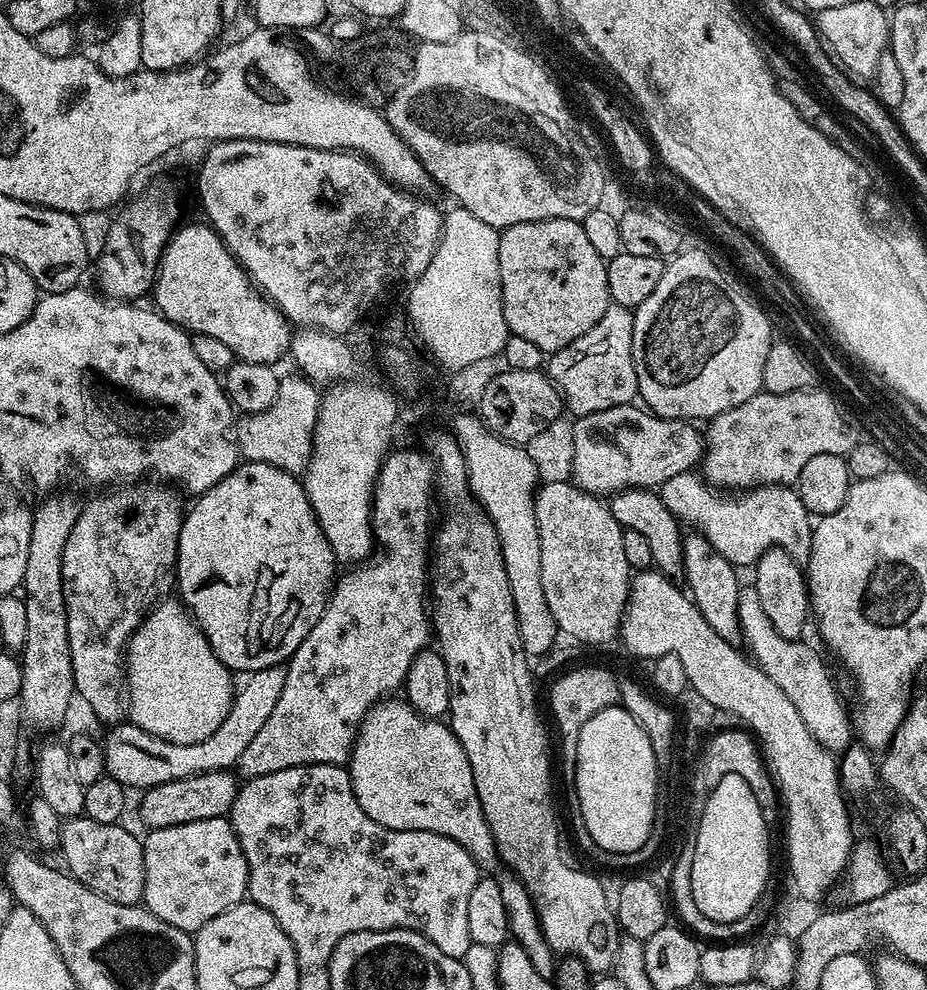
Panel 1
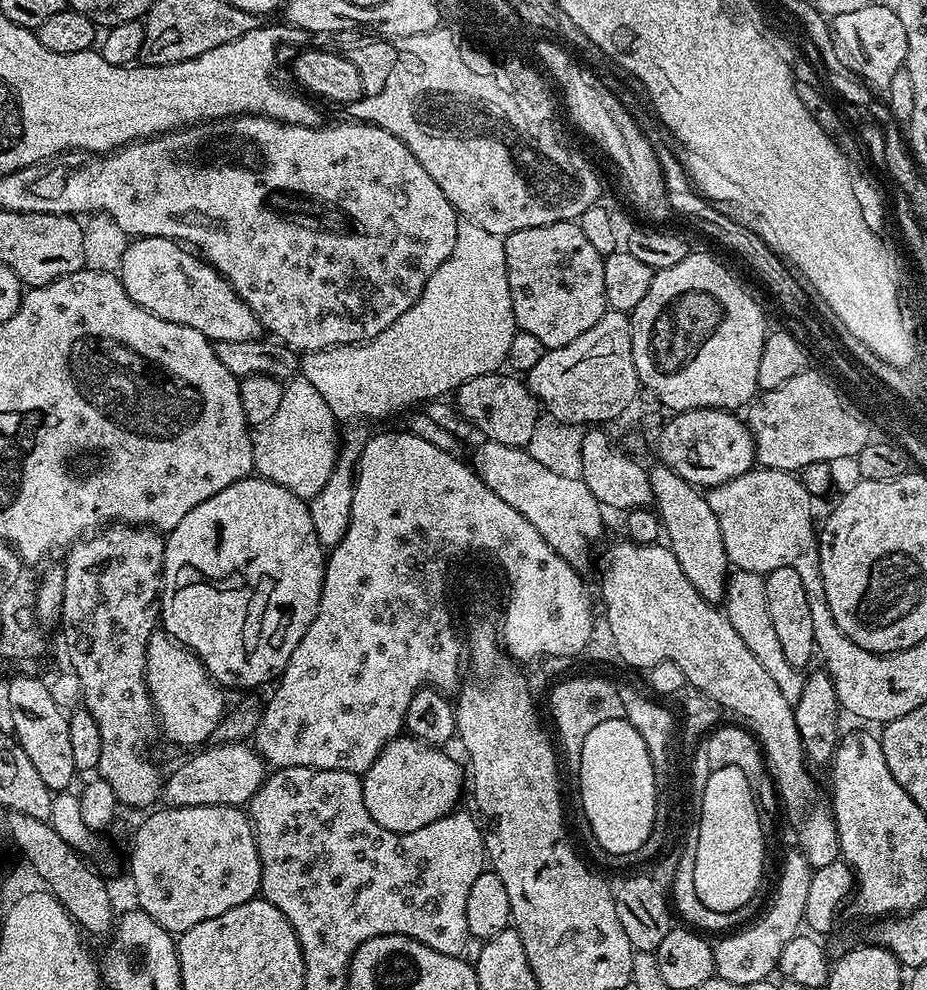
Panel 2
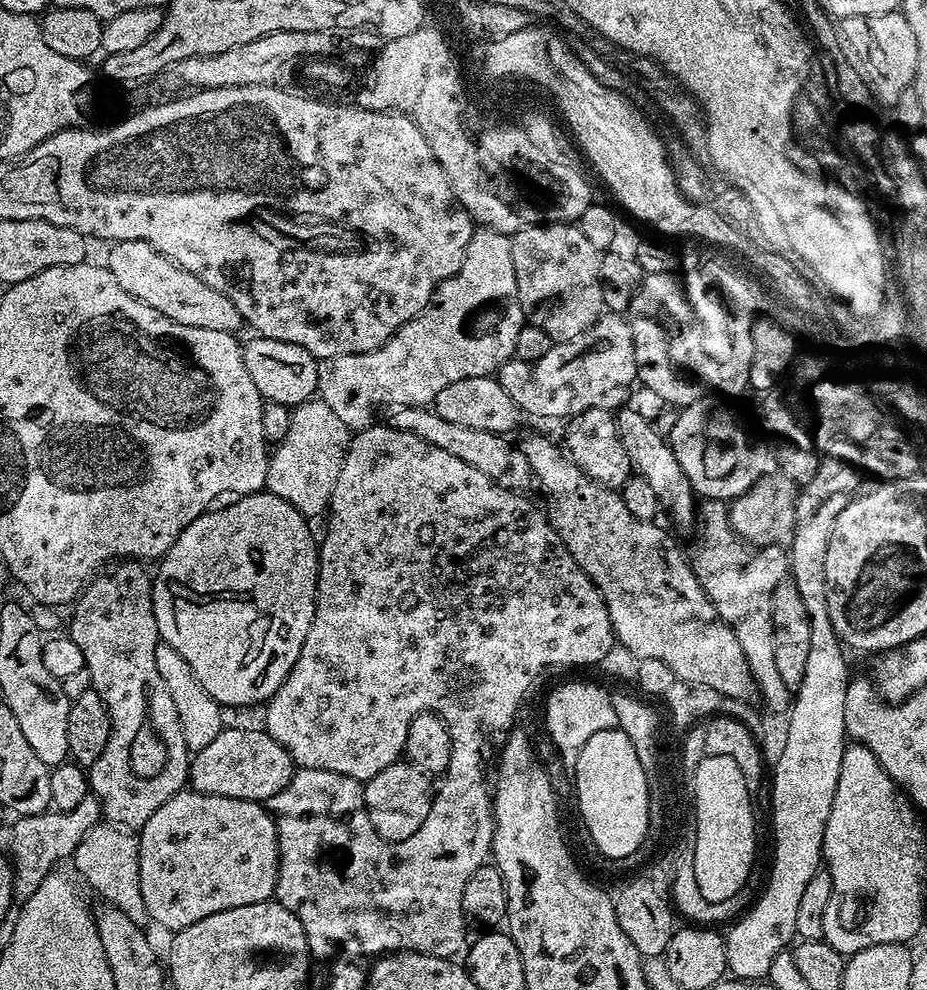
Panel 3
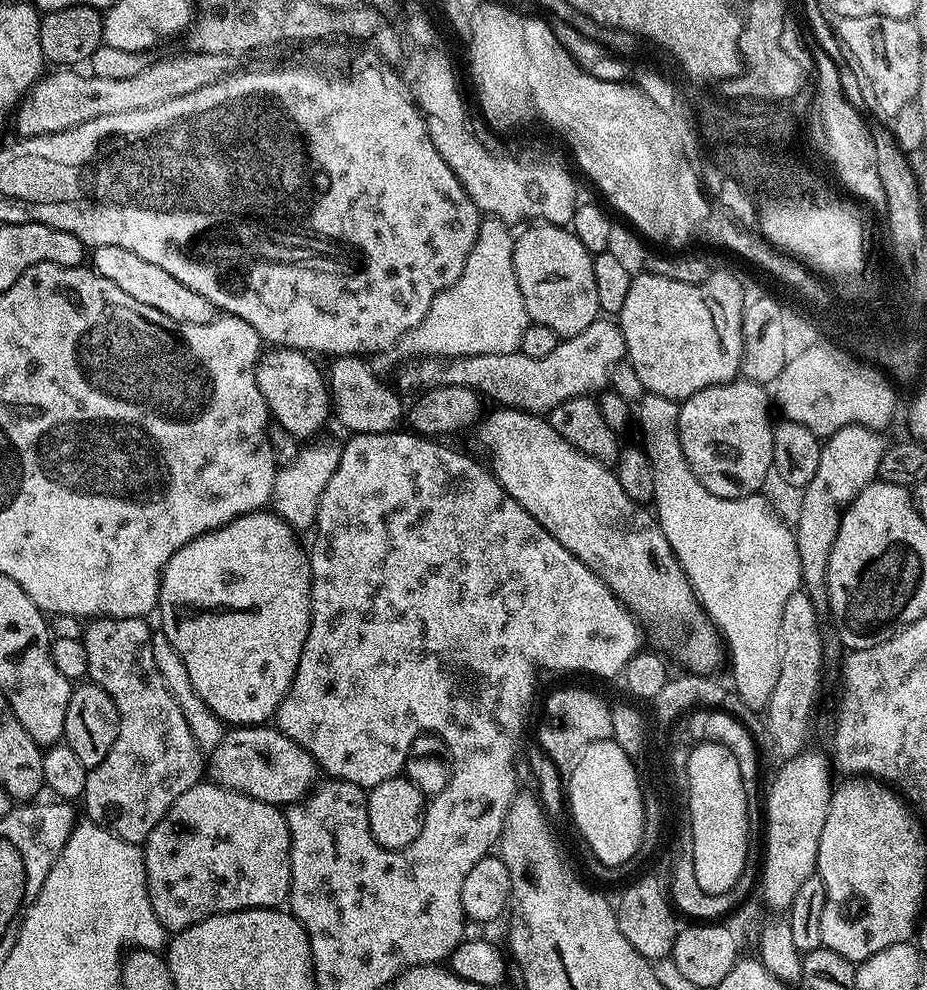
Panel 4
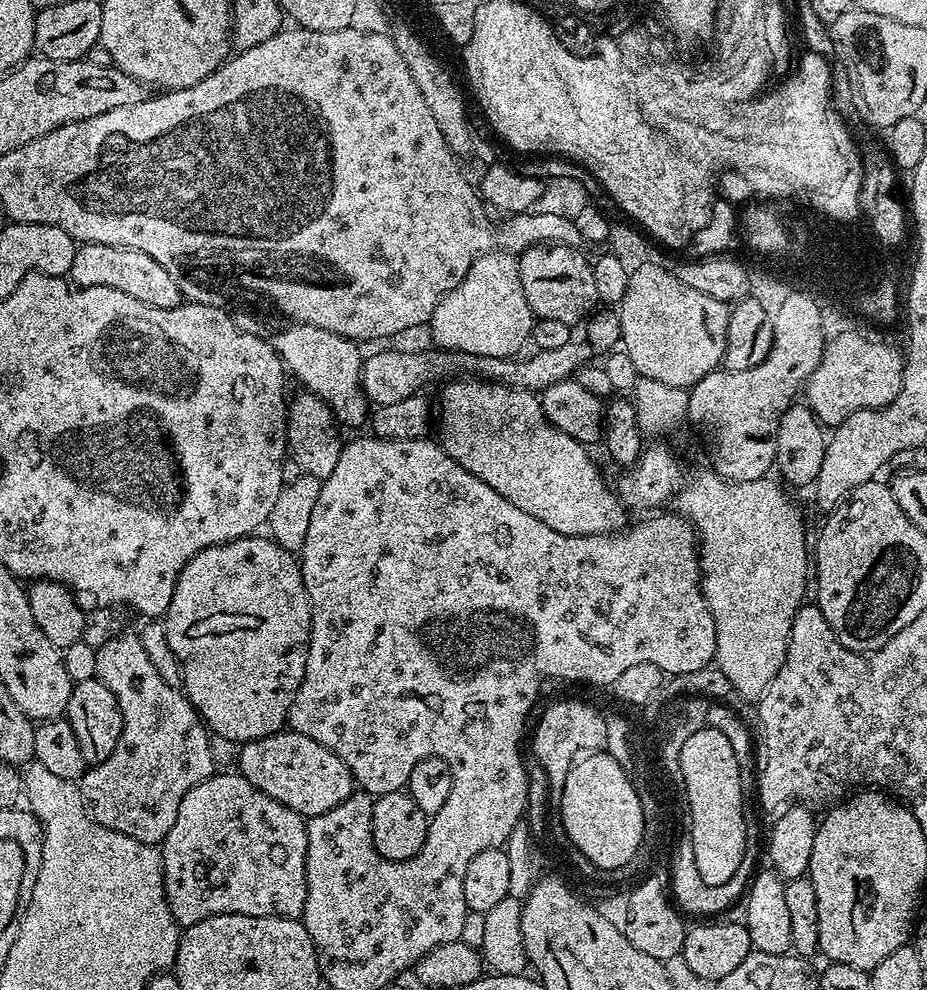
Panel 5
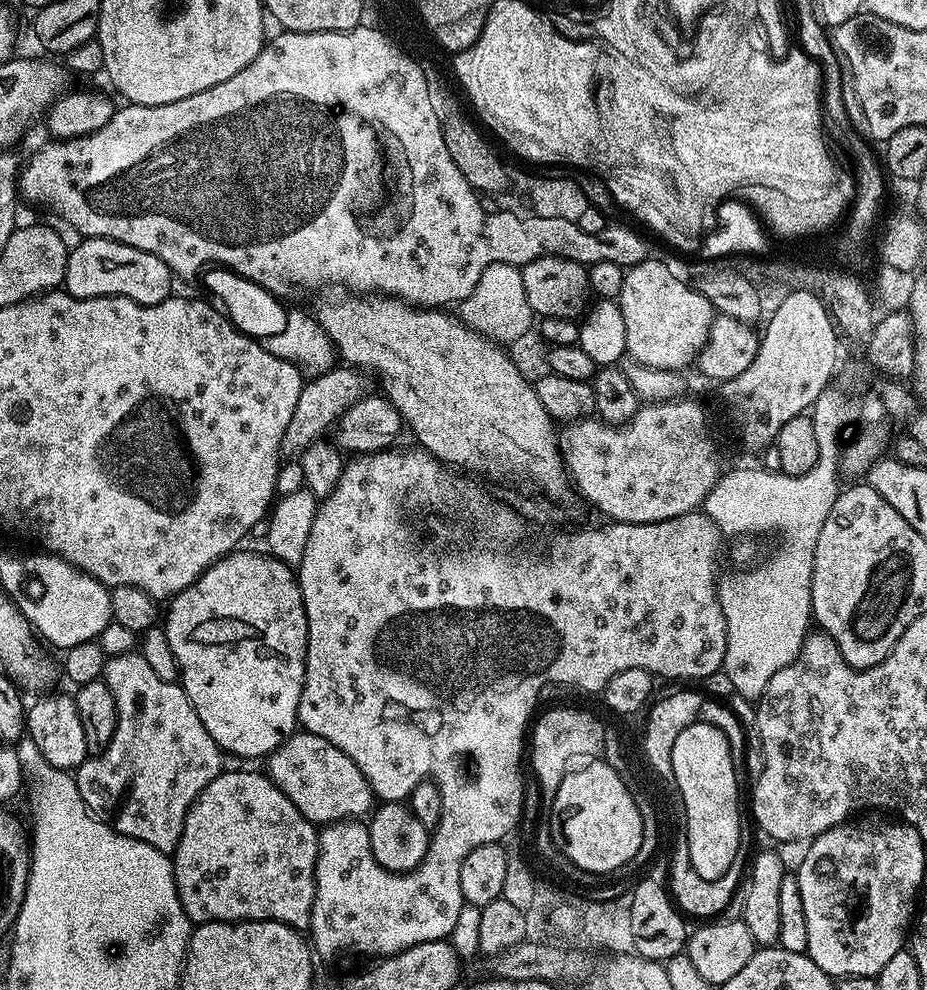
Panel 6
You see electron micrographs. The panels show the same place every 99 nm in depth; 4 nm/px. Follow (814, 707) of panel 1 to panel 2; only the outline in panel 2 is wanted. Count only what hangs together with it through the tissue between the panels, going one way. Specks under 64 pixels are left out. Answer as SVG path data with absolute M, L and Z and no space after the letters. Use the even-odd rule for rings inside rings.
M733 571L728 578L728 589L724 591L722 611L728 617L730 626L738 630L738 638L746 642L750 654L762 662L766 674L774 678L778 690L791 704L796 705L802 698L802 686L804 685L805 673L799 668L790 666L786 662L786 654L782 654L782 646L778 642L778 633L774 630L774 622L770 622L770 610L766 610L766 586L764 576L759 572Z

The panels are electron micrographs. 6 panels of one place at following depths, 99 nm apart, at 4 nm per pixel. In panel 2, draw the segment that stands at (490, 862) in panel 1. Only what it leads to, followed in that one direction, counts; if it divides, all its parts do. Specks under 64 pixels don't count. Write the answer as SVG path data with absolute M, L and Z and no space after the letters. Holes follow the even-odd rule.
M404 734L380 751L378 758L363 773L364 801L366 810L382 826L391 832L409 832L422 830L422 826L430 826L430 822L438 822L438 818L447 816L457 807L460 800L460 768L447 756L447 751L439 747L422 744Z

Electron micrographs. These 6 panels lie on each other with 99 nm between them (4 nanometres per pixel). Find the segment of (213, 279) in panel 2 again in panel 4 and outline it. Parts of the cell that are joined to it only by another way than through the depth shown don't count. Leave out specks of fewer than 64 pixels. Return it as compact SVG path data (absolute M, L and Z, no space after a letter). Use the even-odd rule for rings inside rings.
M122 246L92 248L90 267L102 278L110 278L110 282L114 282L118 290L126 290L130 298L135 298L137 302L146 302L146 306L154 306L154 310L162 310L162 314L166 314L166 318L174 318L174 322L201 324L210 322L217 315L218 309L209 300L202 298L202 294L190 290L190 286L182 286L182 282L178 282L174 274L166 274L162 266L146 262L146 258L138 258L138 254Z

